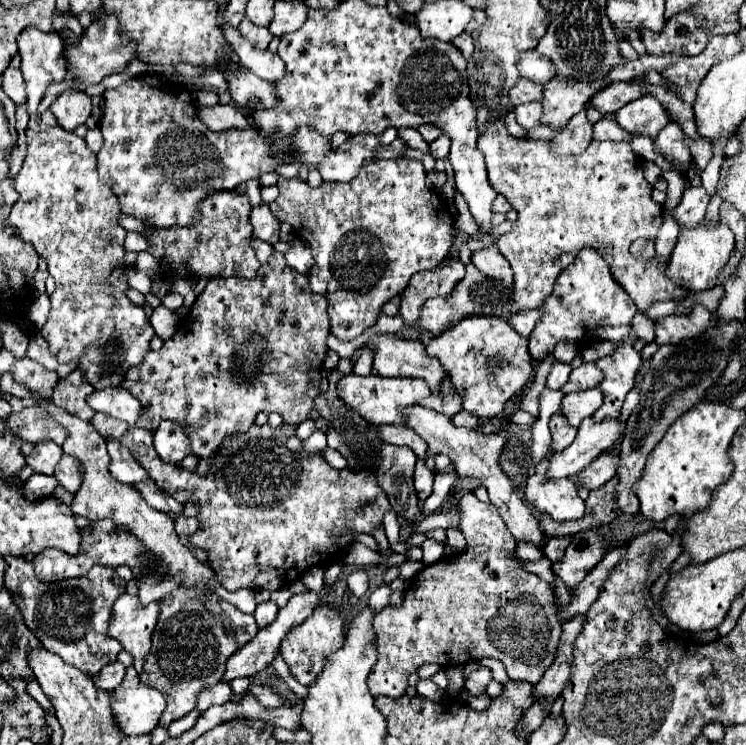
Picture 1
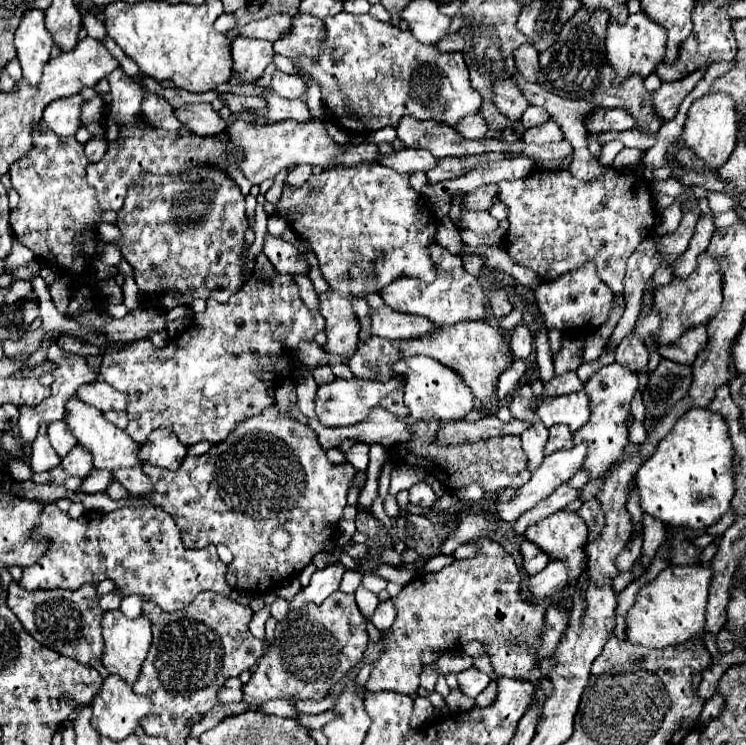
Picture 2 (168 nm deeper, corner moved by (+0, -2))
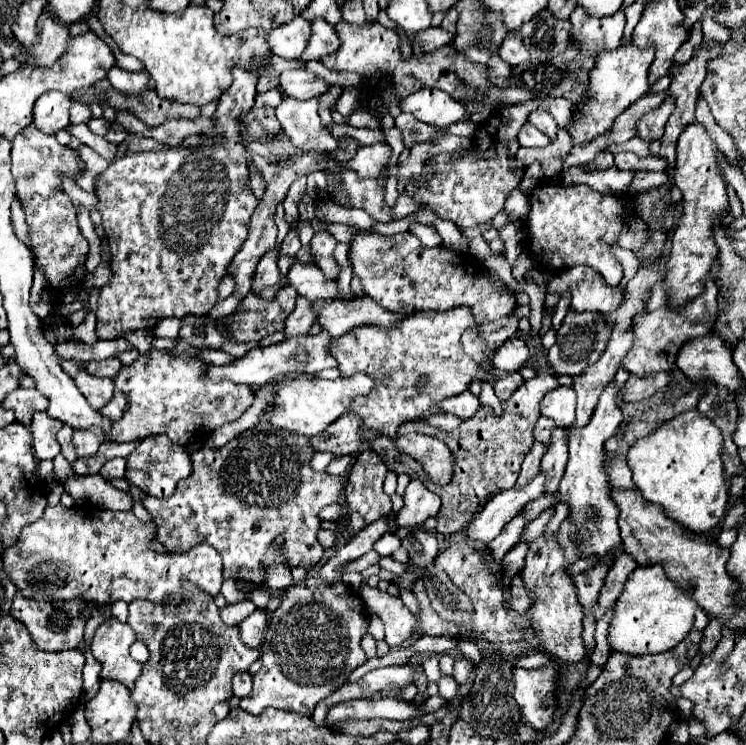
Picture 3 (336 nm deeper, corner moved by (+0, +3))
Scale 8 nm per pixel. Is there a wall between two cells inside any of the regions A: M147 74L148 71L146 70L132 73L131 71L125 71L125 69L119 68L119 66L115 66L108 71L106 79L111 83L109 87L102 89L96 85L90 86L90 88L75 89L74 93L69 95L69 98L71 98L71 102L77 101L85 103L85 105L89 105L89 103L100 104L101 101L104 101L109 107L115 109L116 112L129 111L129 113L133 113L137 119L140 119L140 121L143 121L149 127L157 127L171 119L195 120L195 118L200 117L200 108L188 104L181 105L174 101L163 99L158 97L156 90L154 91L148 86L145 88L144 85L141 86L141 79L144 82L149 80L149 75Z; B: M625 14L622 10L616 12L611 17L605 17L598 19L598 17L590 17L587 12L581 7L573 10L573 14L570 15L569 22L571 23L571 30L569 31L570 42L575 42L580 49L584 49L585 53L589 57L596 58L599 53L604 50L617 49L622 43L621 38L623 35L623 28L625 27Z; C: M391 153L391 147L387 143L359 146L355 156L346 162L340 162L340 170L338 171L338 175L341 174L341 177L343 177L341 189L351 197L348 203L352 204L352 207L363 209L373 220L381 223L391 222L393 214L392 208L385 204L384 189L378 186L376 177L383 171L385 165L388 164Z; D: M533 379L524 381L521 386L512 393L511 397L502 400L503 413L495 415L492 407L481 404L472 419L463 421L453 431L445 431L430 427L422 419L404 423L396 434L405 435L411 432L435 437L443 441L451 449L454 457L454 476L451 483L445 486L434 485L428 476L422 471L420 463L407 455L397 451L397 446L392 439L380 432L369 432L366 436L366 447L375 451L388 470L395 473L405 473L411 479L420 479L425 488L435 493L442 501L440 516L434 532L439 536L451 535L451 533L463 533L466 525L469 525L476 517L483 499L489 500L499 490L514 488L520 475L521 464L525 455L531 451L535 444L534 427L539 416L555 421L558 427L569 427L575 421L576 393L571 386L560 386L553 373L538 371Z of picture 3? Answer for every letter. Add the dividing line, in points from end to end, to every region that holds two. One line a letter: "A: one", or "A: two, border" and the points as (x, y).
A: two, border (110, 86), (132, 93), (137, 93), (143, 87)
B: one
C: two, border (345, 162), (345, 166), (352, 169), (360, 177), (375, 178)
D: two, border (559, 387), (553, 388), (540, 400), (540, 415)

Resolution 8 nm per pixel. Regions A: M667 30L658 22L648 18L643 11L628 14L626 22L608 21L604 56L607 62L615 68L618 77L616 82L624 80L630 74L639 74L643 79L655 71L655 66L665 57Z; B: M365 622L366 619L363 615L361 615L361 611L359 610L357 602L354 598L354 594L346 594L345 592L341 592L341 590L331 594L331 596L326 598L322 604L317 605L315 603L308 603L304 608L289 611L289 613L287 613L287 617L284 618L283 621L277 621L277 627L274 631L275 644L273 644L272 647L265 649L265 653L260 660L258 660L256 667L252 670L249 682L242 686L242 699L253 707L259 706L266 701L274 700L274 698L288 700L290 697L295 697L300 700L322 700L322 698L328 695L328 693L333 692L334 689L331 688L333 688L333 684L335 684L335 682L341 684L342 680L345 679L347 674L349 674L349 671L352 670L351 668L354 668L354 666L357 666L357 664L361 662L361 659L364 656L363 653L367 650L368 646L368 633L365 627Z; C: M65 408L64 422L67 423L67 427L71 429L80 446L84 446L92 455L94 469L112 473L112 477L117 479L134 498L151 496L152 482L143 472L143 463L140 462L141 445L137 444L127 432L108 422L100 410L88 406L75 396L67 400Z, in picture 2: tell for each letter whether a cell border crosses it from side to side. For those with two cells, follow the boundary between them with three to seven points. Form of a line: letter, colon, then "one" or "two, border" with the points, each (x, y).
A: one
B: one
C: two, border (141, 467), (120, 468), (111, 472)

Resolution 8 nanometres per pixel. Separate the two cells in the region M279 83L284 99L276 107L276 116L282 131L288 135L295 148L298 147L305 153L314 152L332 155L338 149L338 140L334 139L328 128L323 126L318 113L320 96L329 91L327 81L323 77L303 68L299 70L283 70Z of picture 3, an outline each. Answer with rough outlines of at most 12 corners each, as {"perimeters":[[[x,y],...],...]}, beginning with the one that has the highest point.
{"perimeters":[[[304,68],[283,70],[284,96],[299,100],[329,91],[323,77]],[[284,96],[276,116],[295,148],[330,156],[320,97]]]}

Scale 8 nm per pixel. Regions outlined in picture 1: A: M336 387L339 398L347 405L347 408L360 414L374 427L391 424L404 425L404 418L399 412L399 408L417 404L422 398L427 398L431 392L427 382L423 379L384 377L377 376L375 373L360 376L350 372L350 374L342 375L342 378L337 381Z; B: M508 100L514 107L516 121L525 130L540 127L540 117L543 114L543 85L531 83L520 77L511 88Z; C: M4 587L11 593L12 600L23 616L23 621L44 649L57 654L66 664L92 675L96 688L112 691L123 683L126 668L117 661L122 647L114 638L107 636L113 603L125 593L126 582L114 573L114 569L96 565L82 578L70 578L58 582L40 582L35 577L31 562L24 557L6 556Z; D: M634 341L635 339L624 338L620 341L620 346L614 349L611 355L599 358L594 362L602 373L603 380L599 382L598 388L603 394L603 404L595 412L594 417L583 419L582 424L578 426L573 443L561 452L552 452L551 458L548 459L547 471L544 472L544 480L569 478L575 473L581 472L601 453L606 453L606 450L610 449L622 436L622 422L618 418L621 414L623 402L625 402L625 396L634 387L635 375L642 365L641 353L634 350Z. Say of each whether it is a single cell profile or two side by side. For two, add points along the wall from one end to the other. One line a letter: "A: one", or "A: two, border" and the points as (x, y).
A: one
B: two, border (541, 101), (528, 101), (514, 107)
C: two, border (116, 662), (109, 663), (92, 675)
D: two, border (592, 419), (596, 421), (607, 418), (617, 419)

